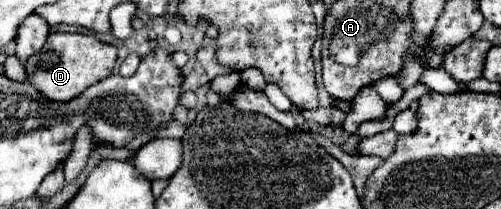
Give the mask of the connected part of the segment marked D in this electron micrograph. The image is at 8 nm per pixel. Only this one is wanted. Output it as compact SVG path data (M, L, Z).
M52 32L42 46L40 52L36 52L26 62L26 74L28 82L34 84L46 98L56 102L68 102L76 98L80 92L96 84L98 80L110 76L116 66L116 48L86 34L62 34Z

